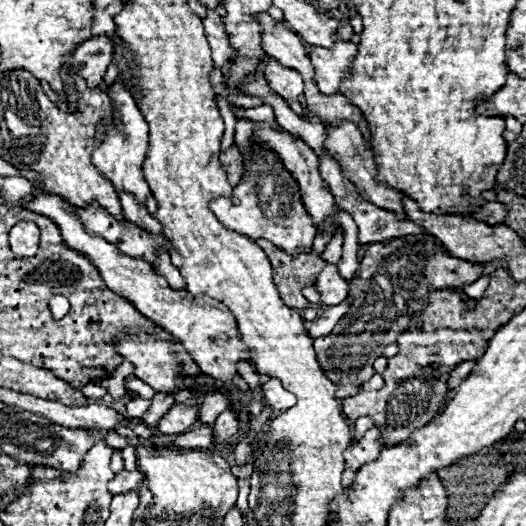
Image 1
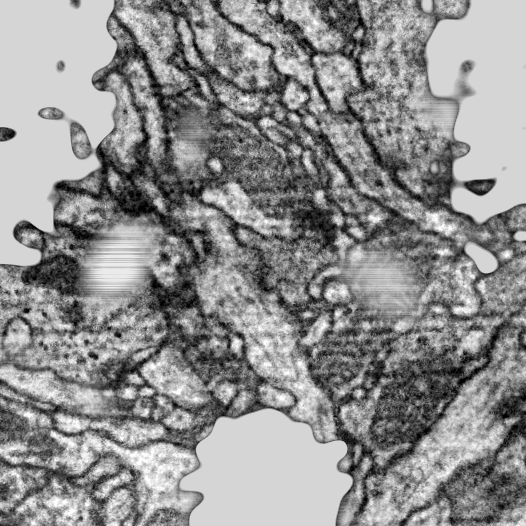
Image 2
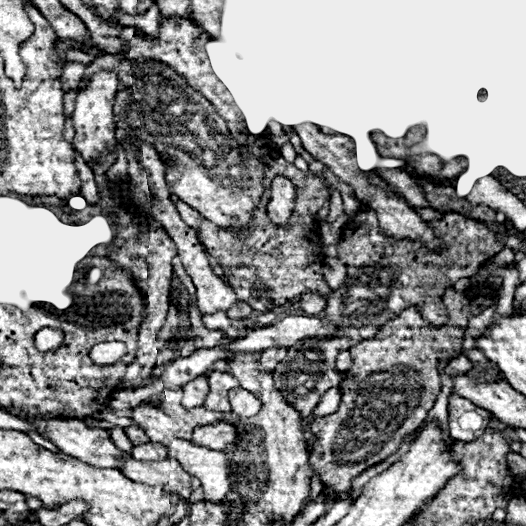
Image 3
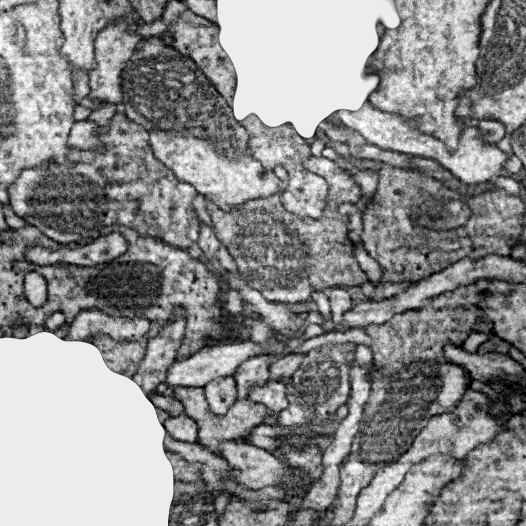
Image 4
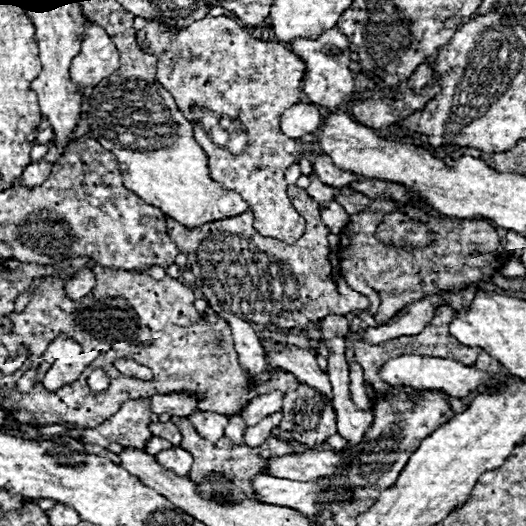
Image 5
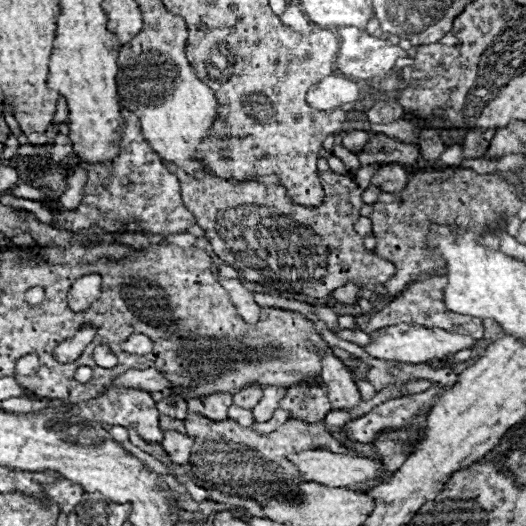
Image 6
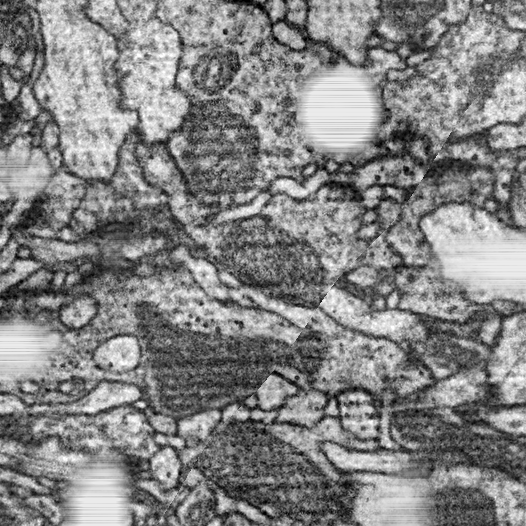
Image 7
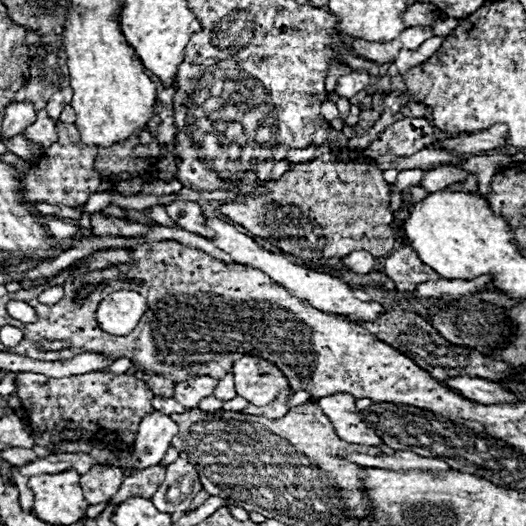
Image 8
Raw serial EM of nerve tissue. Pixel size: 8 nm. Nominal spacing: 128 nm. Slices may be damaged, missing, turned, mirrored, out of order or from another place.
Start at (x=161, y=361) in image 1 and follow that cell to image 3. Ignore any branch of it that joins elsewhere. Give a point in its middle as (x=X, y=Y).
(x=181, y=422)

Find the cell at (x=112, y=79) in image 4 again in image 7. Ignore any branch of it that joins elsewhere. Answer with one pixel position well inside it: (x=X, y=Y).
(x=103, y=9)

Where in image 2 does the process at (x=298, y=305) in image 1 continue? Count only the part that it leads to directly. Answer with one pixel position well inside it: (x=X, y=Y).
(x=293, y=265)

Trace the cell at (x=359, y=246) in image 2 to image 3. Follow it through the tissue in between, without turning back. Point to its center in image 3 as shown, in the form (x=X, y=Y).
(x=336, y=274)

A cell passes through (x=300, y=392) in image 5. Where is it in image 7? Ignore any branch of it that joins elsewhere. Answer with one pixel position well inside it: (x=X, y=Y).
(x=307, y=408)

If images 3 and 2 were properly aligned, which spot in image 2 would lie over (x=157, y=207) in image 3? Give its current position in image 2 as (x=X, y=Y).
(x=179, y=206)

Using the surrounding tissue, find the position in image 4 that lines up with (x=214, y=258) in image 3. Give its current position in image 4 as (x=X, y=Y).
(x=238, y=255)

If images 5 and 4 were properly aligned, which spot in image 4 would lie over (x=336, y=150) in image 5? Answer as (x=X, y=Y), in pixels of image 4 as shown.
(x=362, y=121)

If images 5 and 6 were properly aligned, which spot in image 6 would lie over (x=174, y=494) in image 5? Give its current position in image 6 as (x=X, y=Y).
(x=180, y=467)

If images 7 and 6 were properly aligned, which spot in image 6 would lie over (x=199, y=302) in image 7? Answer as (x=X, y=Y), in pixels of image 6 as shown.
(x=207, y=291)

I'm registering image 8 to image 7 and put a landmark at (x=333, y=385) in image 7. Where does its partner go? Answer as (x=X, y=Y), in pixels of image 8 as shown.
(x=315, y=376)

